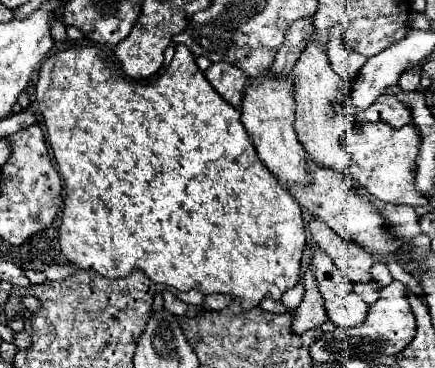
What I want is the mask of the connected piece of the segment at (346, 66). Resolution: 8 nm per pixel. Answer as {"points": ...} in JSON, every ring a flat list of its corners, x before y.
{"points":[[334,29,334,33,330,35,330,41,328,41,328,59,332,69,344,81,354,83,367,58,352,49,346,49,346,45,342,45,342,37,344,37,344,33,340,29]]}

